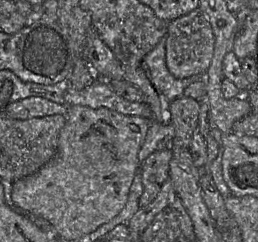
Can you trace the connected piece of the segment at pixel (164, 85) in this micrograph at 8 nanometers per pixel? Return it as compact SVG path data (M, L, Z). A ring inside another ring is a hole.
M164 35L153 50L144 56L140 64L165 102L171 103L183 97L184 90L190 84L201 80L203 75L193 75L182 79L174 77L166 66L165 43Z

